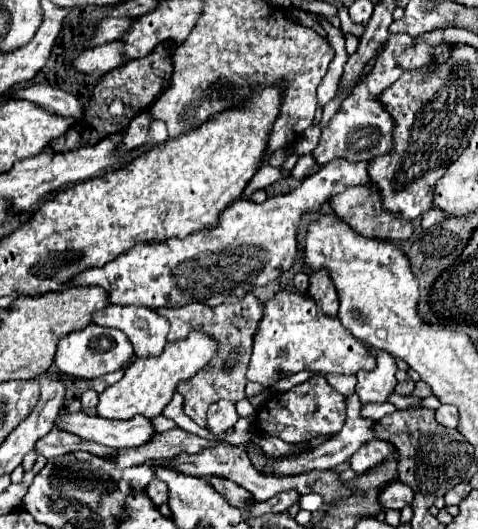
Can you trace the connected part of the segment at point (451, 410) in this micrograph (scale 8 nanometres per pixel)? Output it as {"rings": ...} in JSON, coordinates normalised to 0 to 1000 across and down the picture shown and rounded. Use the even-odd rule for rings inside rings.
{"rings":[[[923,767],[910,775],[910,794],[931,805],[931,809],[952,809],[956,805],[956,771],[952,767]]]}

